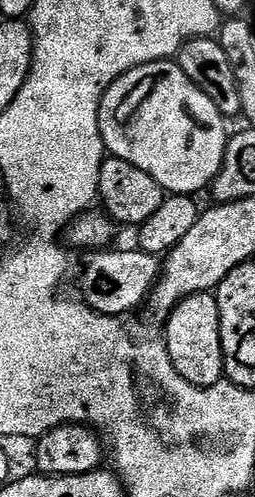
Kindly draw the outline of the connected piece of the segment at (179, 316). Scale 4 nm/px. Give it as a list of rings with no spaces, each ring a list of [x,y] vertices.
[[[214,294],[191,295],[173,309],[165,321],[167,352],[181,377],[198,387],[212,387],[224,378],[219,301]]]

